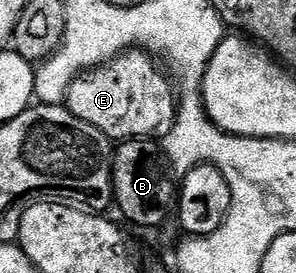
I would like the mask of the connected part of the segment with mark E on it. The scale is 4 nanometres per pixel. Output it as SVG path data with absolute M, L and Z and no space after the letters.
M143 50L122 52L107 64L80 73L70 86L66 107L74 118L90 122L90 126L102 130L113 142L162 138L176 121L178 92L158 64L156 69L155 63Z

